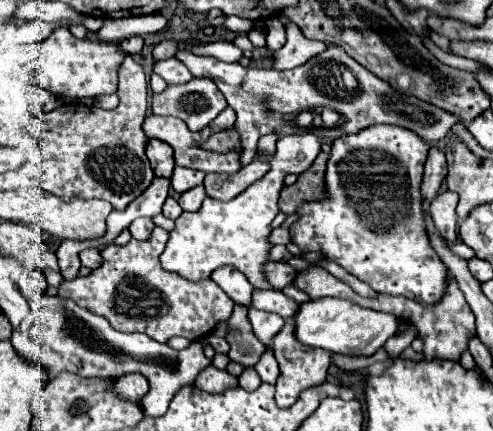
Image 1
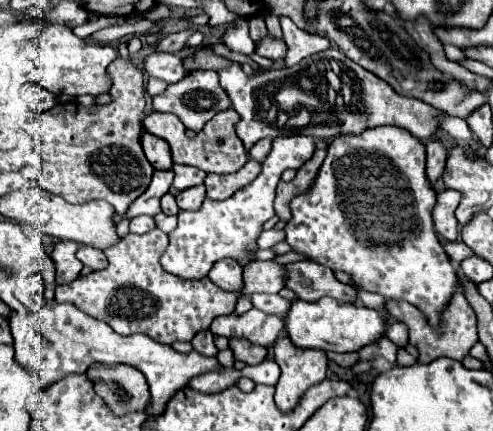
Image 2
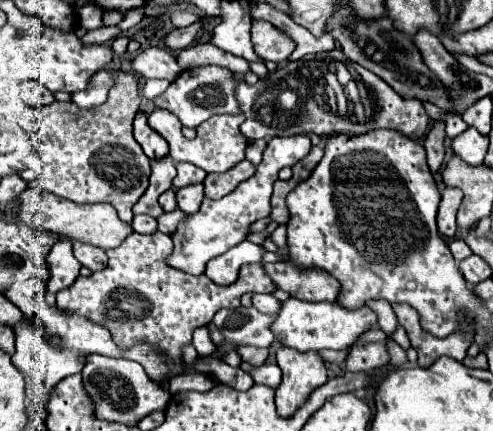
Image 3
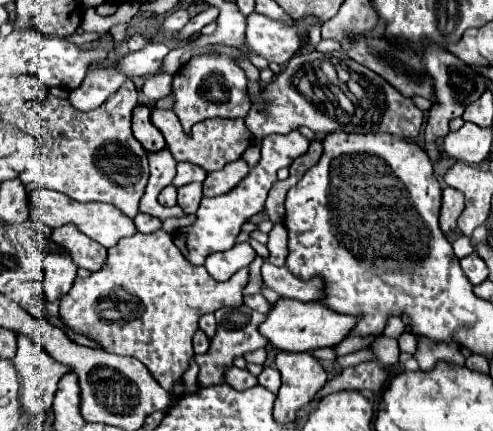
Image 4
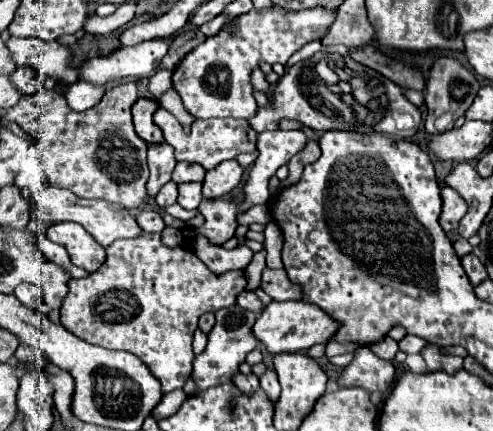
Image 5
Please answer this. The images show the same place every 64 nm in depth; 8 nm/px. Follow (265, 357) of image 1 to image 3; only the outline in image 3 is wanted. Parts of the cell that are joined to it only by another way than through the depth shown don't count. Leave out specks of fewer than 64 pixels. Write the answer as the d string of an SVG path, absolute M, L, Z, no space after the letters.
M262 364L262 366L254 368L254 370L250 370L248 374L252 376L252 380L256 384L266 384L270 388L276 388L280 384L280 376L282 376L278 364Z

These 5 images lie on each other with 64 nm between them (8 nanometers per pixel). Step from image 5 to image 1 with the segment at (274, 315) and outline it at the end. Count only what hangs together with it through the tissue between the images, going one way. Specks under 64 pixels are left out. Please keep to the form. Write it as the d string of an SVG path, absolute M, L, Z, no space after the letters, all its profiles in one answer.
M318 298L300 306L296 314L296 338L312 348L324 348L336 354L350 356L372 356L386 344L400 328L400 320L394 314L372 312L354 304L352 300L340 298Z

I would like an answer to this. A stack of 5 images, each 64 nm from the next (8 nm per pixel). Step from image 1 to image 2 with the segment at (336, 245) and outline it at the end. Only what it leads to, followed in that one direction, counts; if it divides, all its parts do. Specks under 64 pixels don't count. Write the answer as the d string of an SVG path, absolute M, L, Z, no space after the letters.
M378 126L358 136L338 136L328 146L328 156L312 192L304 192L304 196L292 200L292 220L284 228L286 242L294 252L308 256L308 260L350 274L368 292L378 292L384 298L410 300L410 304L428 316L432 326L438 326L440 312L452 294L460 290L460 284L456 268L434 232L430 214L434 202L436 192L426 178L426 146L408 130Z

